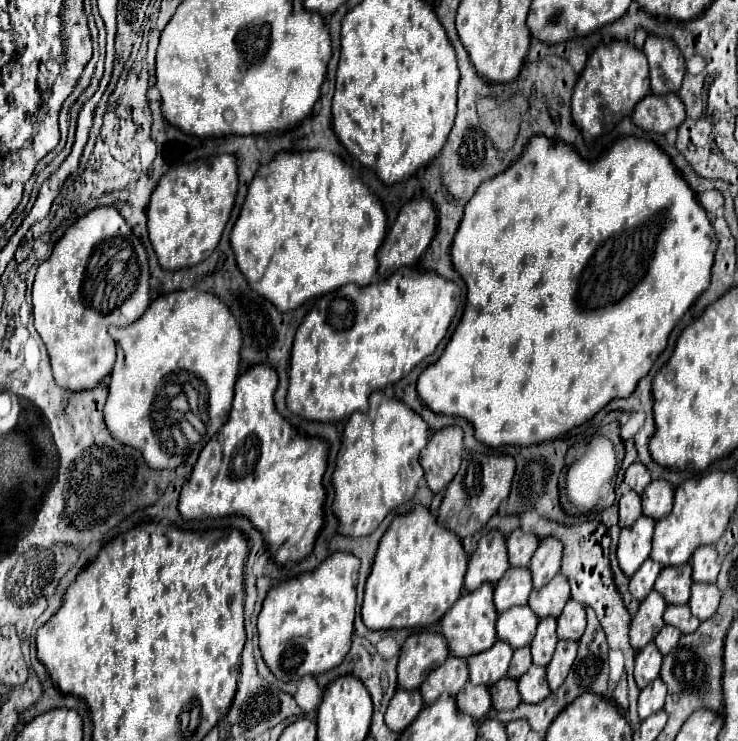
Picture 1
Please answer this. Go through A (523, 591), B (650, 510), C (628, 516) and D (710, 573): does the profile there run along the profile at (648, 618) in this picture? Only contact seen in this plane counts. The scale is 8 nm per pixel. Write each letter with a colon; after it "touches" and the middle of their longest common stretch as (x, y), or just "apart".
A: apart
B: apart
C: apart
D: apart

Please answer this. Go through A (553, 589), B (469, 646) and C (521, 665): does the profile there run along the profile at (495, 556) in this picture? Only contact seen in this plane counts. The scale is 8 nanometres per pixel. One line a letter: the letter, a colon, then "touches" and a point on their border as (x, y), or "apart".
A: apart
B: touches (479, 587)
C: apart

